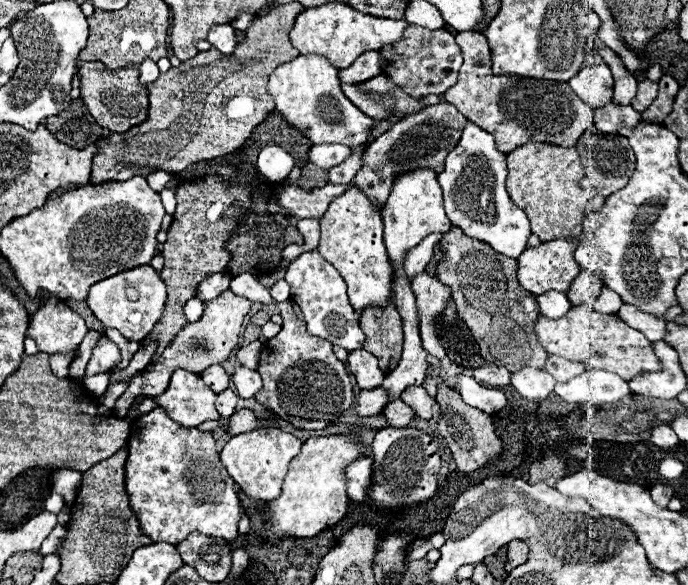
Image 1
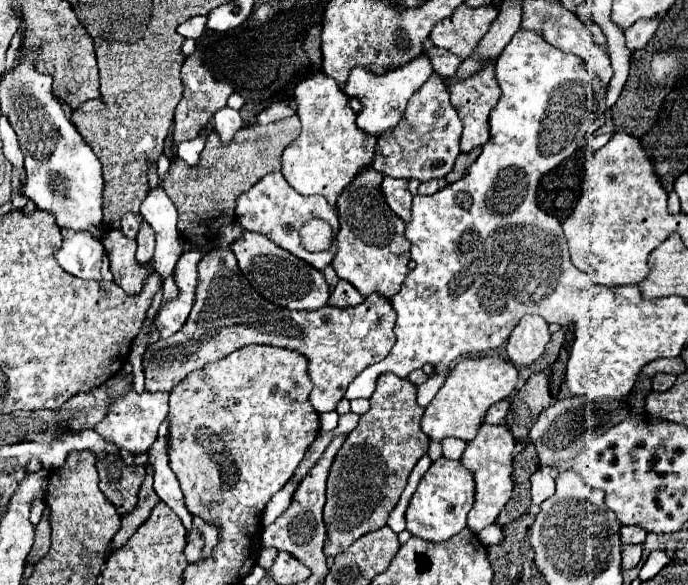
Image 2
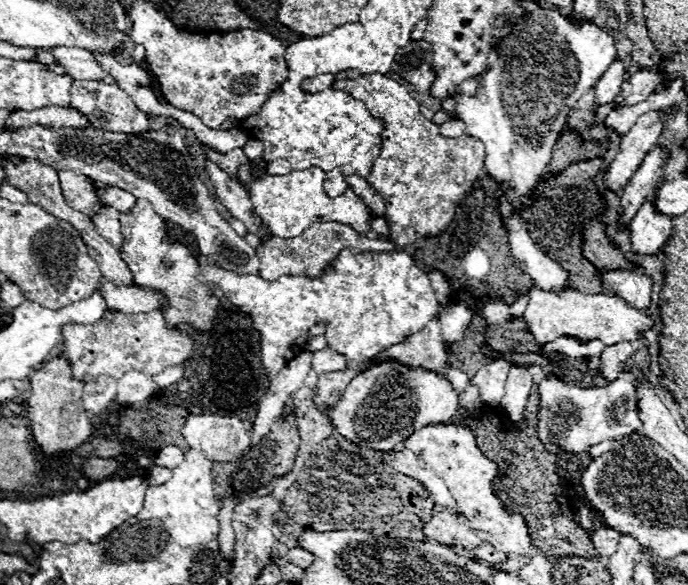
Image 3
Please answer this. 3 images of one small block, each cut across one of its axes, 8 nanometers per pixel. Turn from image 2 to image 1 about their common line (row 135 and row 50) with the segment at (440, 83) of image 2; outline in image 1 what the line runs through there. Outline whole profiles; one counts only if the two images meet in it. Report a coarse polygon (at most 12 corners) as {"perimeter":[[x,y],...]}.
{"perimeter":[[408,26],[382,72],[408,94],[444,94],[462,52],[448,30]]}

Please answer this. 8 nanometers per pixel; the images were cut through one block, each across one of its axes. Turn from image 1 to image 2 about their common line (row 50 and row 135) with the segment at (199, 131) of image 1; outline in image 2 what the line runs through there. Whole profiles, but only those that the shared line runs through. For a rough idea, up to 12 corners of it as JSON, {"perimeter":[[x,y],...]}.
{"perimeter":[[296,116],[216,130],[196,166],[172,158],[158,186],[178,232],[214,244],[236,198],[280,170]]}

